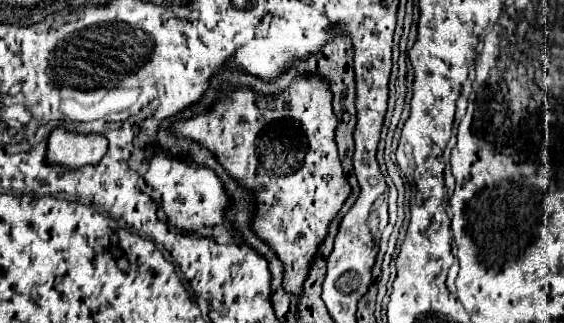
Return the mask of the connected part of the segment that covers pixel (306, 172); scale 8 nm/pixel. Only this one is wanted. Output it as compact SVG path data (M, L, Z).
M299 76L289 92L283 92L279 98L255 96L251 90L233 90L229 94L223 94L221 102L217 102L211 112L195 116L191 120L179 120L171 128L177 136L187 136L201 142L217 156L217 160L233 178L237 178L243 186L257 190L259 216L255 216L253 230L275 250L279 260L285 264L287 292L299 292L307 276L311 256L315 256L319 240L323 240L323 236L327 234L327 224L333 220L351 192L351 188L347 188L347 180L337 156L335 126L337 120L331 110L331 92L327 88L327 82L323 82L321 78Z

